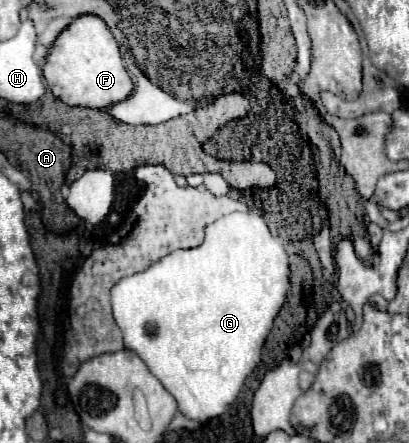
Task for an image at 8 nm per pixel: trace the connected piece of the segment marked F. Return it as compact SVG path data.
M97 16L75 18L49 48L43 64L43 78L55 98L67 106L105 108L125 100L133 92L131 78L123 66L119 46L107 24Z

